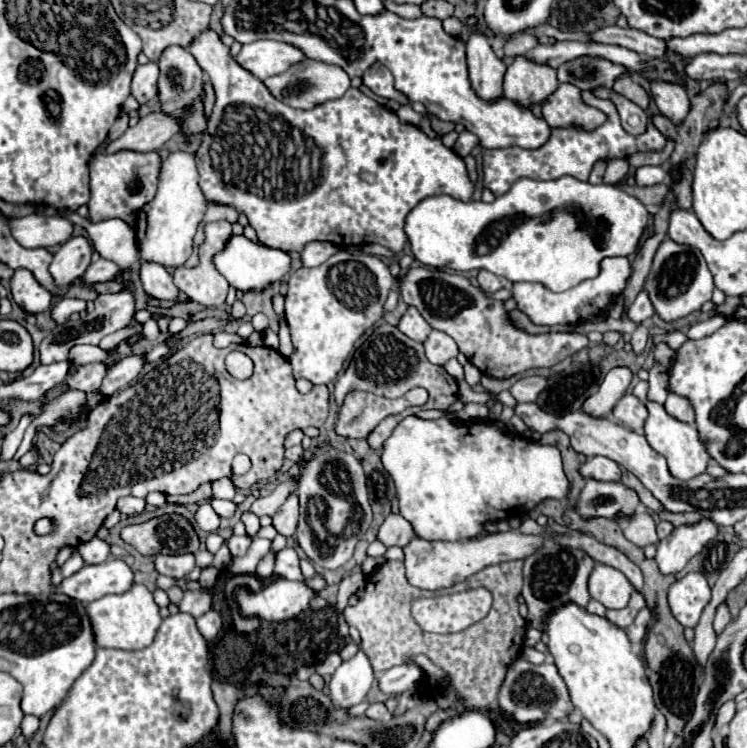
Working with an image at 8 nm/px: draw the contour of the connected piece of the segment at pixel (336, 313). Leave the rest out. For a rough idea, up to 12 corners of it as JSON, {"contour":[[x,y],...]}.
{"contour":[[339,251],[291,273],[295,379],[329,383],[383,317],[385,261]]}

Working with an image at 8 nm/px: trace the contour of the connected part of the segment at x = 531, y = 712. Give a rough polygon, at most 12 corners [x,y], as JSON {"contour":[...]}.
{"contour":[[519,657],[497,705],[519,723],[573,709],[553,663]]}

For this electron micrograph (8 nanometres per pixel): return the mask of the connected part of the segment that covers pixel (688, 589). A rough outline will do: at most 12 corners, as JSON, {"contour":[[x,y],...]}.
{"contour":[[687,573],[669,587],[669,607],[683,627],[695,627],[711,599],[709,583]]}

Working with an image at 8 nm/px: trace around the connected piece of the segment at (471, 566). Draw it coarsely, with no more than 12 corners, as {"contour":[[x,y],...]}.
{"contour":[[519,531],[463,541],[411,539],[411,585],[445,589],[545,543]]}

